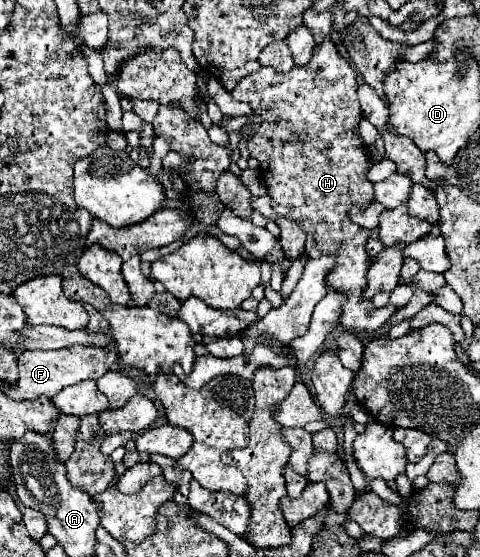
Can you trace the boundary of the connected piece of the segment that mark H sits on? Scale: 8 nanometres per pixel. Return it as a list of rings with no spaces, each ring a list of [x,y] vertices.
[[[325,38],[323,44],[315,46],[313,58],[303,68],[293,68],[289,72],[275,72],[271,68],[261,68],[247,78],[239,82],[231,90],[231,96],[235,100],[249,102],[249,106],[255,112],[261,112],[263,124],[261,128],[249,138],[247,150],[251,156],[261,162],[261,176],[267,186],[267,192],[271,196],[273,208],[277,214],[297,222],[307,240],[305,240],[305,252],[309,258],[319,256],[335,256],[335,266],[327,274],[327,282],[341,292],[347,294],[347,300],[343,302],[343,316],[341,326],[351,332],[373,332],[379,326],[383,326],[399,308],[373,308],[367,300],[361,300],[361,294],[365,290],[365,280],[353,280],[353,276],[367,276],[367,252],[365,242],[369,238],[369,230],[351,222],[347,218],[351,206],[369,206],[373,200],[373,184],[365,178],[369,164],[365,156],[365,144],[355,134],[357,122],[363,118],[361,106],[357,100],[357,76],[353,66],[339,56],[335,44],[331,38]]]

